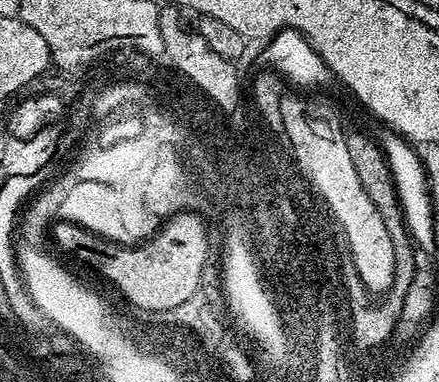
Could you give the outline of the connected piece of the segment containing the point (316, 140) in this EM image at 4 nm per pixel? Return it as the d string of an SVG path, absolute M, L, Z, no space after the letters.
M286 93L280 101L280 112L284 121L284 129L291 131L291 149L297 167L310 171L310 181L317 198L323 199L330 206L333 222L341 228L350 246L351 257L362 278L363 285L373 293L386 293L394 286L394 246L392 237L388 237L388 229L368 193L360 185L356 177L356 169L352 165L352 157L348 157L346 144L347 132L338 124L338 115L322 103L318 111L310 111L306 104L307 97L302 93Z

